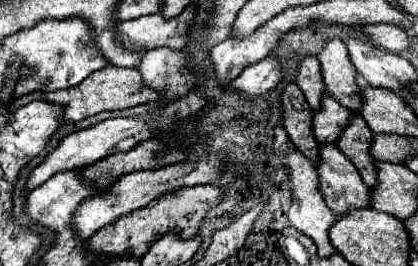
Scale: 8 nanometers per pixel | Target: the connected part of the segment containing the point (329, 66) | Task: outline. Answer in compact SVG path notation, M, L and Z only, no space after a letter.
M330 40L318 56L322 64L322 76L332 98L350 110L358 110L362 106L362 94L358 94L358 72L350 62L350 54L342 40Z

